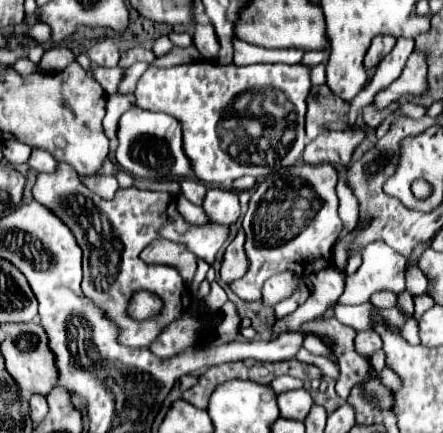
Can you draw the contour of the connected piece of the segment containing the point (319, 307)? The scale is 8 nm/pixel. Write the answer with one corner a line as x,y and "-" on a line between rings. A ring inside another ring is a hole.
334,264
330,268
324,268
322,272
314,272
310,276
314,288
312,288
312,294
308,296
308,300
302,306
298,306
298,310
292,312
290,316
278,320
274,324
274,332
280,334
286,330
298,330
304,322
322,316
326,312
328,304
342,296
346,276
348,276
346,270
338,268

